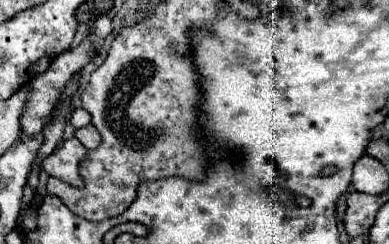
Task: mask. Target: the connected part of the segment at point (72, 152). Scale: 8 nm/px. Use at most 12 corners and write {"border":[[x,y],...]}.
{"border":[[63,140],[39,168],[71,186],[83,186],[79,162],[87,148]]}

